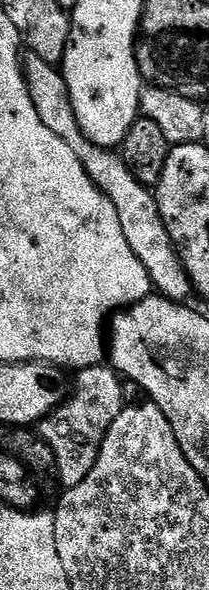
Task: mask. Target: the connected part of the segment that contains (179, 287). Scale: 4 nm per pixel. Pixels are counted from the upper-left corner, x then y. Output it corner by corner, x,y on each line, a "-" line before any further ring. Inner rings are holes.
28,53
23,58
23,79
29,88
33,108
37,108
37,116
41,116
45,128
50,128
56,136
65,140
65,144
69,144
69,148
73,148
77,160
81,160
85,172
89,172
93,184
97,184
101,193
117,208
117,216
121,219
121,232
125,232
129,248
133,248
137,260
141,260
141,264
149,272
152,287
162,297
178,302
186,301
186,297
193,292
191,278
165,228
165,220
161,220
154,193
139,183
137,176
133,176
133,172
114,149
93,144
81,132
81,124
77,124
77,116
73,112
73,100
69,100
65,76
59,66
49,64
49,60
41,60
41,56

